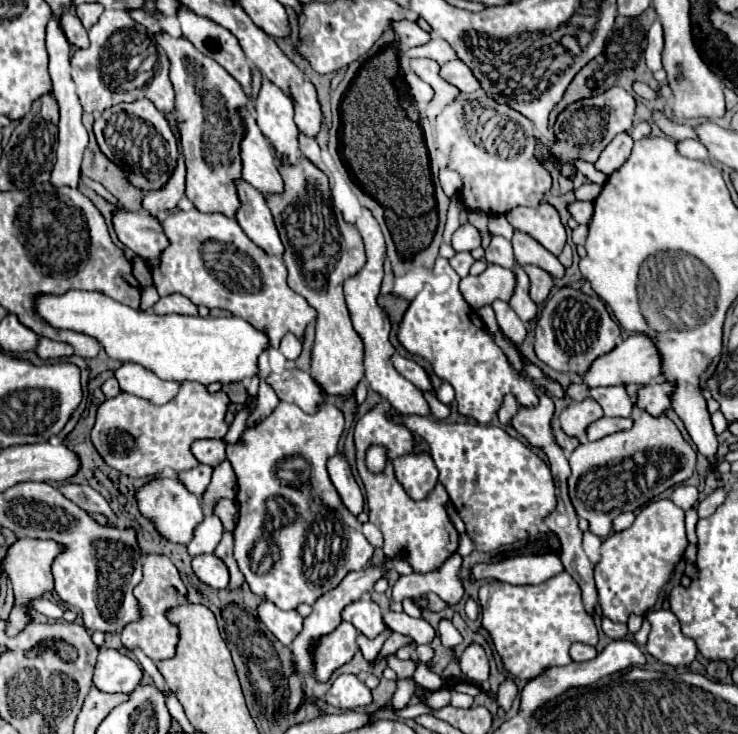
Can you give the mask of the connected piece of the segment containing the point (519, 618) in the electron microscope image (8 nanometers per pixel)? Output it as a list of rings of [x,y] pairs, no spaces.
[[[562,572],[536,586],[514,586],[514,584],[506,584],[506,582],[498,582],[498,580],[486,582],[480,588],[480,606],[482,606],[482,628],[490,634],[492,644],[502,658],[504,670],[512,678],[528,680],[528,678],[534,678],[536,674],[540,674],[540,670],[544,670],[548,666],[566,666],[572,662],[572,658],[568,654],[572,644],[582,642],[588,646],[596,646],[596,642],[598,642],[596,624],[586,614],[586,610],[582,606],[580,588],[568,572]]]

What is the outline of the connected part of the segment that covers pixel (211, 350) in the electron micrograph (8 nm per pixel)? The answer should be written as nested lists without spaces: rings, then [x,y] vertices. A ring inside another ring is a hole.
[[[68,290],[64,294],[40,294],[34,298],[34,308],[38,316],[58,330],[72,330],[86,336],[92,336],[100,342],[100,346],[106,350],[110,358],[116,358],[120,362],[134,362],[144,366],[146,370],[154,372],[162,380],[196,380],[200,384],[212,384],[212,382],[236,382],[244,378],[252,378],[258,374],[258,354],[268,348],[268,338],[264,332],[252,328],[242,318],[230,316],[230,318],[202,318],[202,316],[180,316],[180,314],[146,314],[140,310],[134,310],[130,306],[124,306],[112,298],[108,298],[102,292],[84,292],[84,290]]]

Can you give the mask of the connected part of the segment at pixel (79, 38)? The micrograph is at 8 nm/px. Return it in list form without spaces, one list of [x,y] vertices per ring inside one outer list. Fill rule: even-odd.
[[[64,12],[60,16],[60,26],[62,26],[62,30],[64,30],[64,34],[66,34],[70,44],[74,44],[78,48],[88,48],[90,46],[88,34],[86,34],[82,22],[76,16],[72,16],[70,12]]]

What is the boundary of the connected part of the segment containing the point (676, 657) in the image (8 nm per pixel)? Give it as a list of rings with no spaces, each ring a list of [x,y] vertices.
[[[654,610],[646,618],[652,624],[646,650],[658,662],[678,668],[688,666],[696,658],[698,650],[694,640],[682,634],[680,622],[670,610]]]

